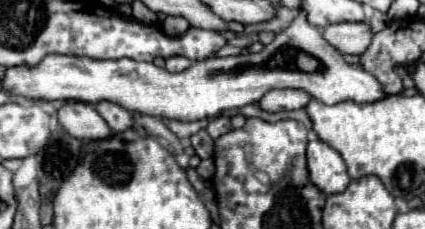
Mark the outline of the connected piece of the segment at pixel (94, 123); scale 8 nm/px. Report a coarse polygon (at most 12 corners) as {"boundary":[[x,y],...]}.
{"boundary":[[65,103],[59,125],[77,139],[111,133],[87,103]]}

